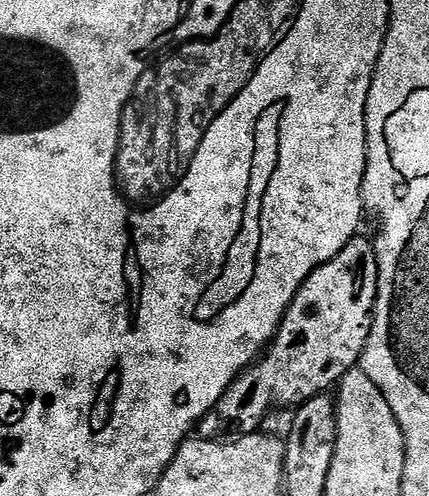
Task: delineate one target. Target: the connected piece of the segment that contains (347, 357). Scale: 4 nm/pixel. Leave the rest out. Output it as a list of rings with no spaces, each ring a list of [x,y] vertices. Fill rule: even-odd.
[[[364,235],[352,238],[334,259],[318,267],[301,283],[300,290],[294,295],[290,307],[280,324],[280,330],[272,338],[272,344],[264,350],[255,363],[248,366],[236,381],[222,395],[216,404],[214,417],[221,421],[221,434],[243,435],[257,432],[264,421],[264,416],[272,409],[272,401],[276,405],[305,405],[312,397],[327,394],[333,387],[339,386],[340,380],[352,369],[357,368],[360,356],[368,342],[372,330],[372,311],[376,307],[378,291],[378,263],[376,262],[376,246]]]

